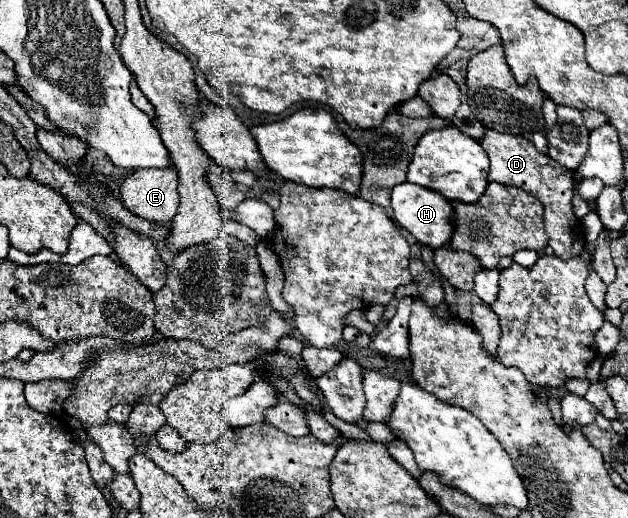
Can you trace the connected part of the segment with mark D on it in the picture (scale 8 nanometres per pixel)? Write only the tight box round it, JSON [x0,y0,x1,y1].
[480,130,584,260]

